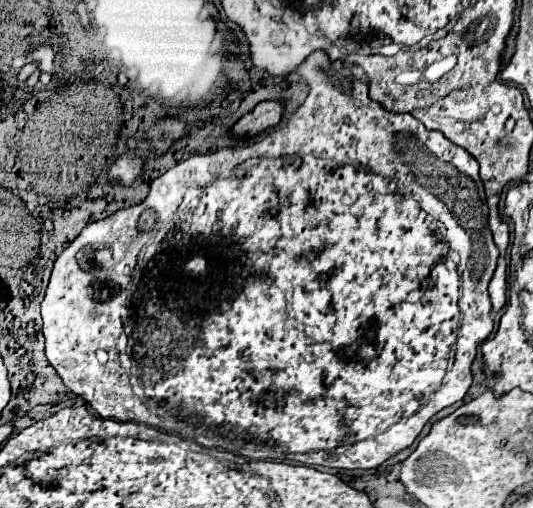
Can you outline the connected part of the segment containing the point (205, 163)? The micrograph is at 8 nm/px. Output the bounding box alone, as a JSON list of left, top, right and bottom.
[42,50,498,470]

